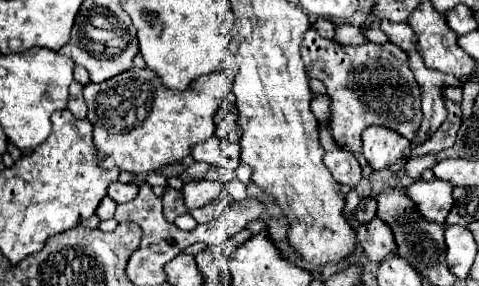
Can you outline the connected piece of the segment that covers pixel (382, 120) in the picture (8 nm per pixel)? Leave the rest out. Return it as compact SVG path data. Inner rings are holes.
M311 26L305 32L301 52L309 76L325 84L327 96L333 102L329 126L337 146L345 148L347 152L361 152L361 132L373 124L391 128L411 142L417 138L423 118L421 86L409 68L409 54L403 48L393 42L341 46L335 40L321 38Z

